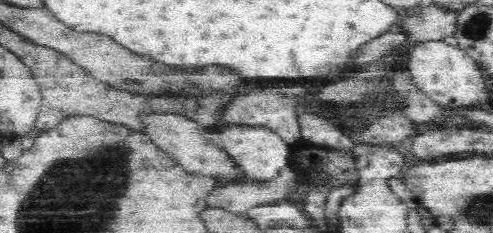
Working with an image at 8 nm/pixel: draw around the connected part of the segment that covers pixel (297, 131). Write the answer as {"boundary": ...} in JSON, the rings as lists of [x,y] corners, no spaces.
{"boundary":[[[282,86],[281,88],[270,88],[270,89],[261,89],[254,90],[245,96],[240,96],[236,101],[232,101],[232,105],[225,109],[225,117],[220,119],[220,122],[223,123],[238,123],[244,125],[264,125],[268,129],[274,130],[284,141],[287,141],[289,144],[295,144],[298,142],[301,137],[301,129],[297,120],[297,110],[299,106],[298,97],[304,97],[306,93],[310,91],[310,88],[305,86]]]}

